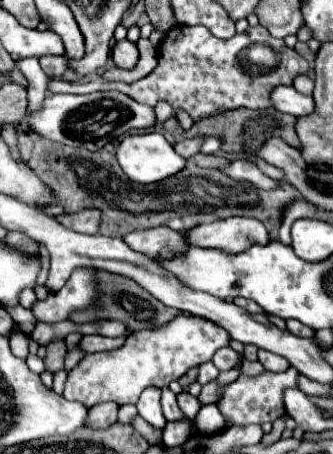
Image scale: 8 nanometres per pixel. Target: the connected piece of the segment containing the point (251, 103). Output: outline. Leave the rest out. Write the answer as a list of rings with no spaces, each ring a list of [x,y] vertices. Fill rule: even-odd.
[[[175,25],[165,33],[165,39],[159,45],[159,63],[143,79],[127,85],[123,81],[107,81],[99,75],[89,77],[85,83],[65,83],[51,81],[51,93],[93,93],[93,91],[121,91],[133,97],[139,103],[155,107],[157,101],[169,103],[175,111],[183,109],[193,121],[233,111],[239,107],[247,109],[267,109],[271,107],[271,91],[279,85],[291,85],[297,75],[307,73],[307,61],[295,51],[285,47],[281,39],[273,39],[265,27],[249,27],[245,33],[231,39],[217,39],[203,25]],[[263,43],[275,51],[275,65],[265,67],[251,63],[247,59],[247,49],[251,45]]]

